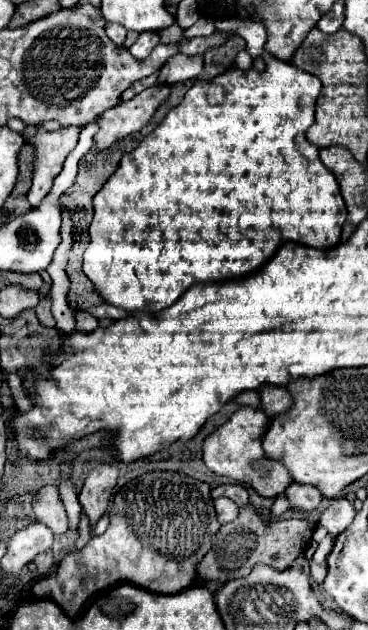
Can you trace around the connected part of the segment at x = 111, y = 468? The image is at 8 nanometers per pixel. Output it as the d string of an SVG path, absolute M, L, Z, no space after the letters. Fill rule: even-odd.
M98 462L94 470L86 476L84 488L78 494L78 498L90 518L90 526L94 526L100 520L100 516L106 512L112 490L116 486L116 478L118 478L118 468L110 462Z

